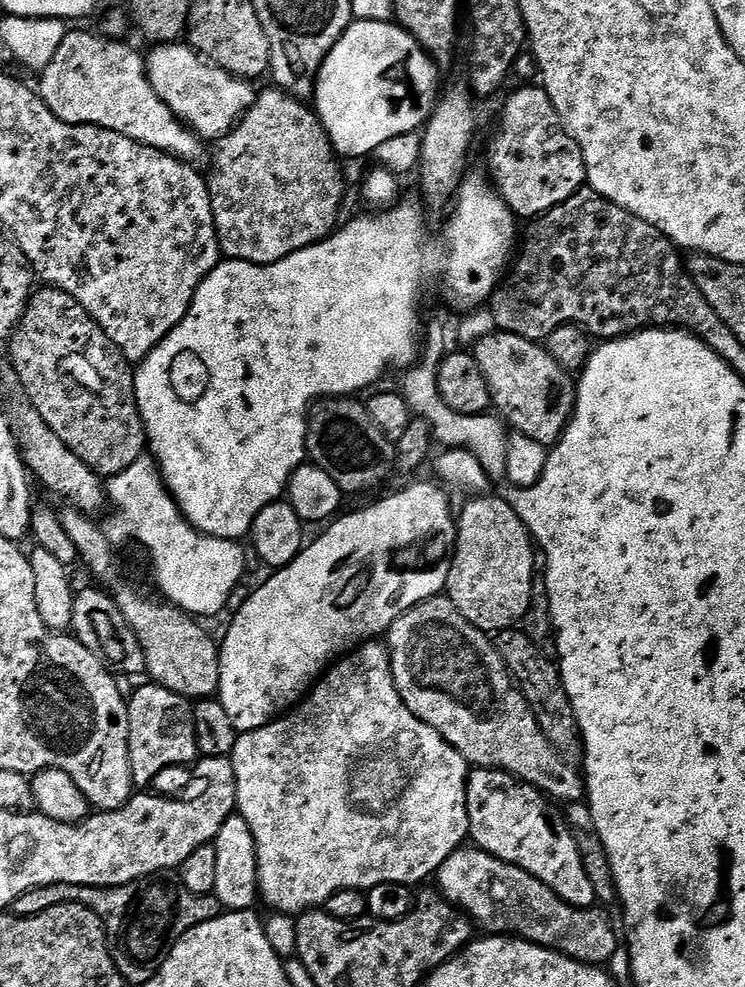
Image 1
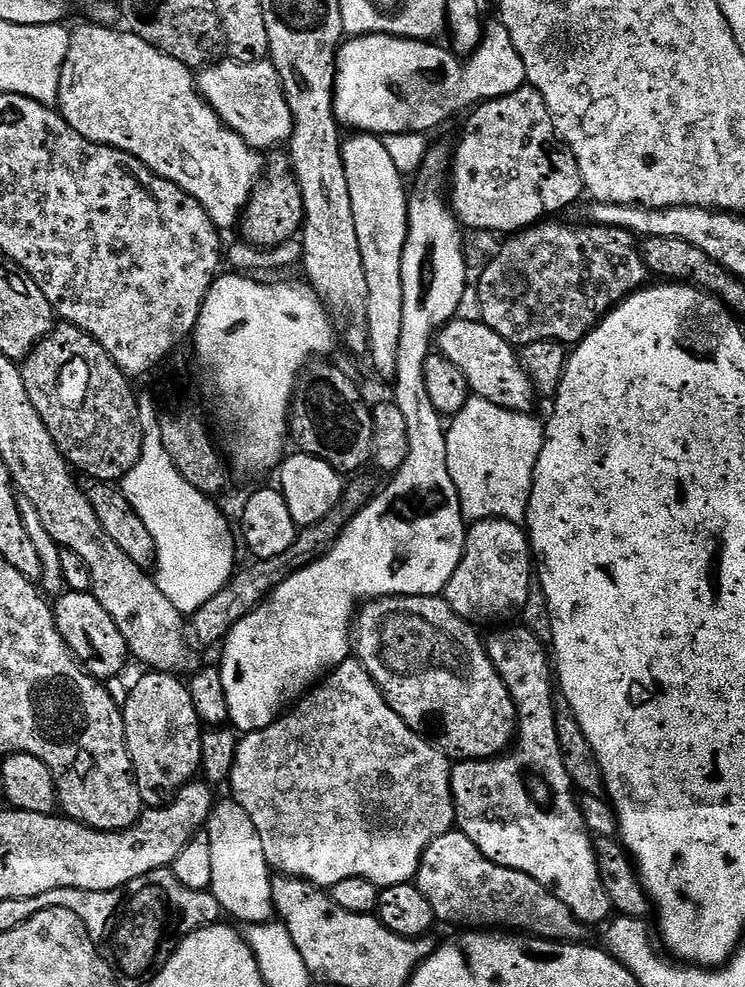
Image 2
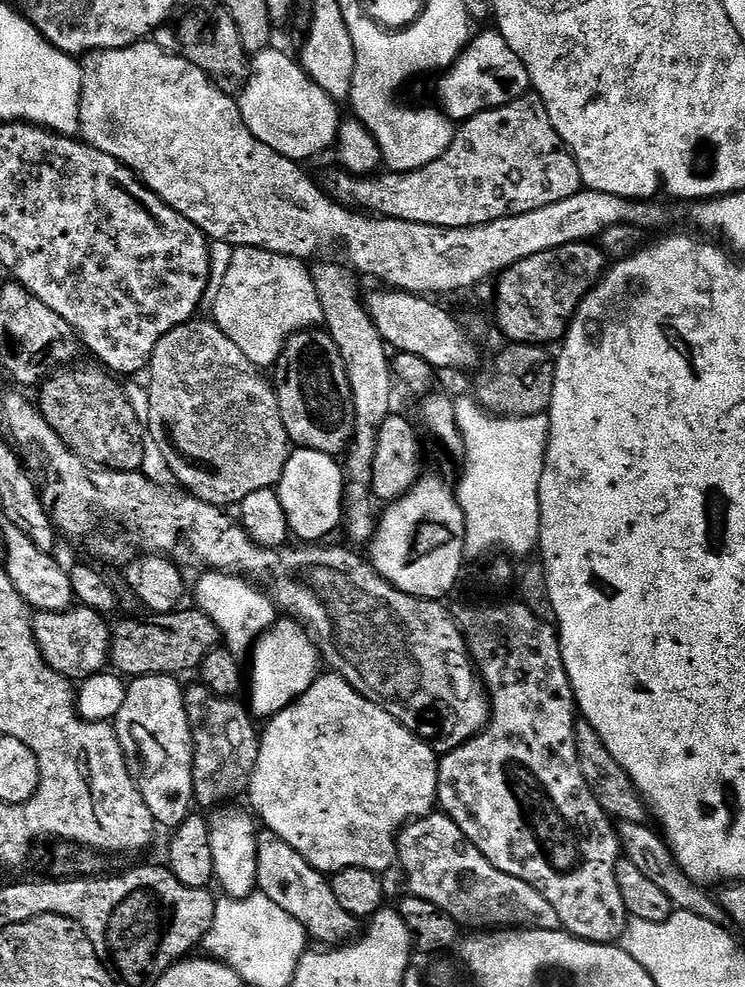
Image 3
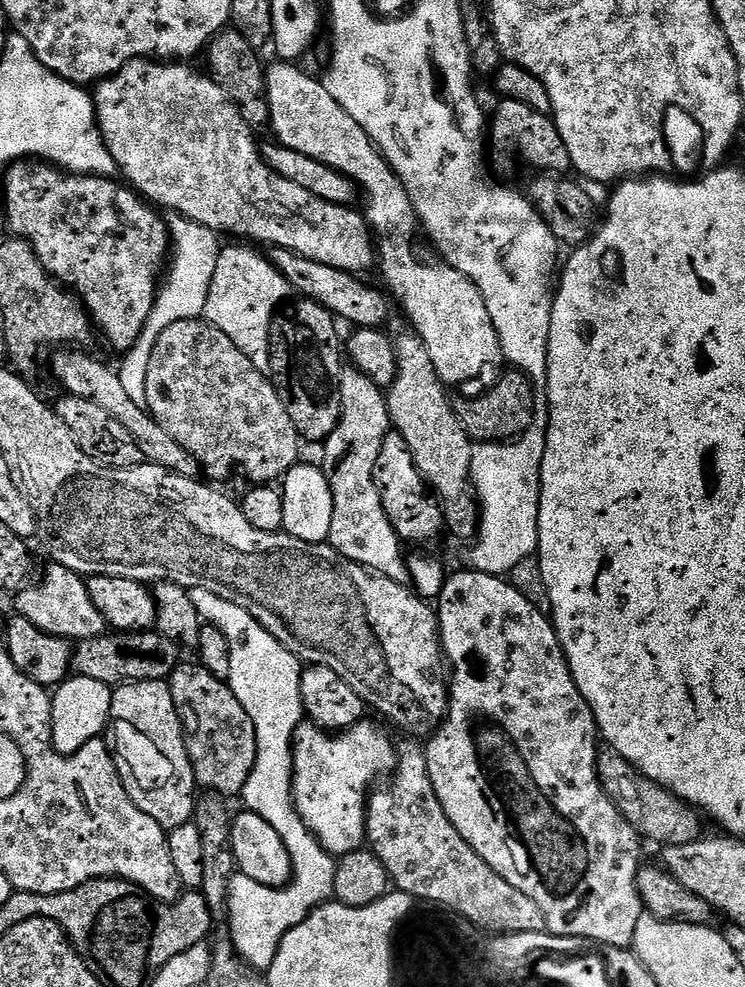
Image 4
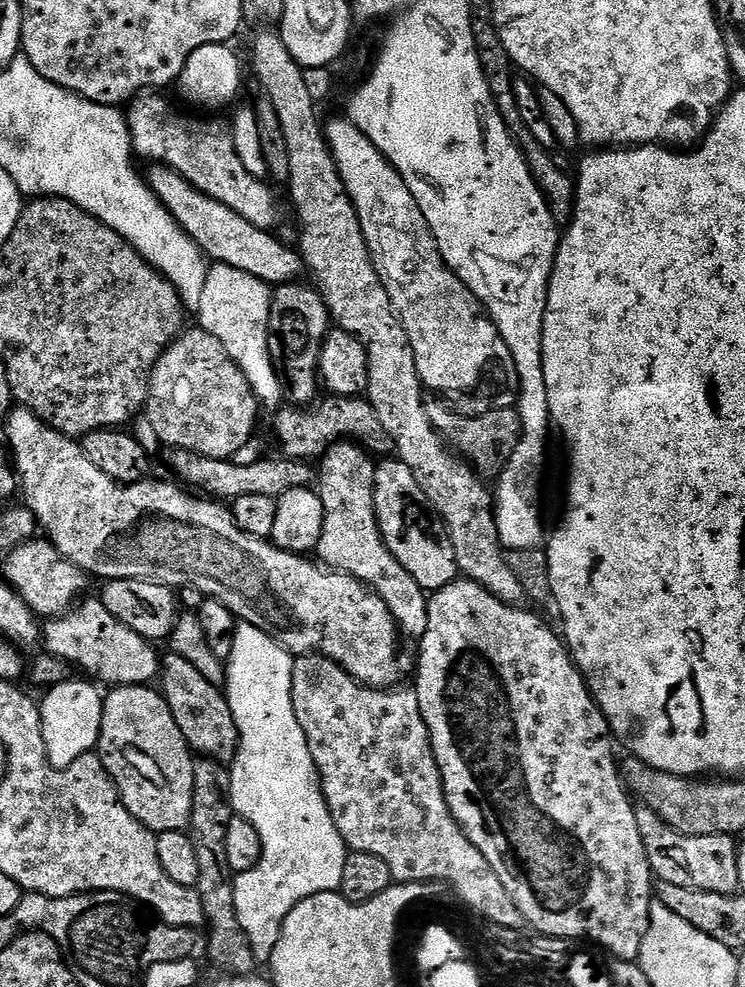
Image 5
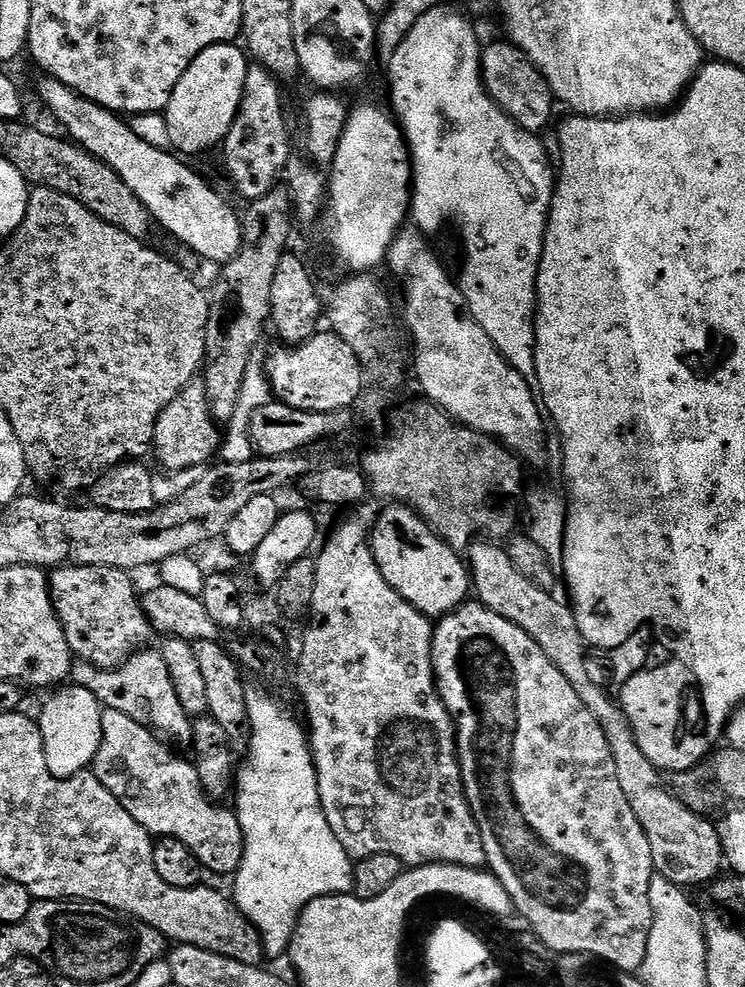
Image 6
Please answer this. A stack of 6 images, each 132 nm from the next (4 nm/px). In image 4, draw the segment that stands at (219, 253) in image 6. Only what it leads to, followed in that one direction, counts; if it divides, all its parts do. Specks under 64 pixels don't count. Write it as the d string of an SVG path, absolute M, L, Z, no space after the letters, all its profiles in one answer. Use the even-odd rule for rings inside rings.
M272 248L270 259L274 267L284 275L293 293L300 292L296 294L305 300L314 301L343 323L345 320L346 323L356 328L380 328L384 326L388 315L392 312L393 301L383 291L380 293L378 289L363 284L360 281L363 279L357 278L353 273L343 272L334 266L325 266L322 262L310 262L310 258L302 258L296 252L285 248Z

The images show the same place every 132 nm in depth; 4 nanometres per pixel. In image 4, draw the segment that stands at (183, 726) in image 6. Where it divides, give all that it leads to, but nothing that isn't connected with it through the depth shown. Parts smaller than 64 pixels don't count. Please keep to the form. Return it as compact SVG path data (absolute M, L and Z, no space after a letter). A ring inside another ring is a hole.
M55 562L47 566L49 568L45 570L40 584L33 583L21 592L15 593L15 615L26 618L38 630L69 642L93 640L96 636L105 635L105 620L90 600L85 577Z

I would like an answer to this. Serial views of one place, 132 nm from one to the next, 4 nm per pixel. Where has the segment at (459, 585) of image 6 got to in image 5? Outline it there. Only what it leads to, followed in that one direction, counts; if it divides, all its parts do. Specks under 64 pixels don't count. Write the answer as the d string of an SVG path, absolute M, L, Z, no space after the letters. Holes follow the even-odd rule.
M399 458L391 459L376 464L376 521L392 557L402 562L402 566L406 566L406 574L410 574L410 578L414 578L420 588L431 594L442 590L442 586L450 586L450 582L454 582L461 575L458 558L454 558L454 546L450 542L444 519L436 513L422 486L418 486L414 470L410 470L410 466L406 466L406 462Z

